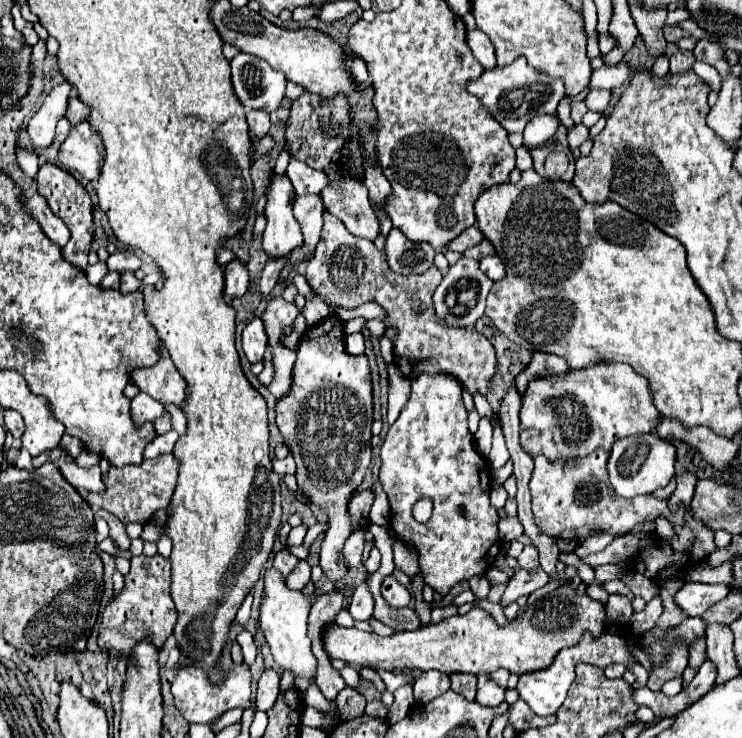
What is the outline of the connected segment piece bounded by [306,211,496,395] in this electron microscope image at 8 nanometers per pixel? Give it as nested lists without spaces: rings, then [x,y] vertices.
[[[324,211],[324,227],[322,227],[322,237],[320,243],[312,255],[312,259],[306,265],[306,279],[312,287],[312,291],[316,295],[320,295],[328,305],[336,305],[336,307],[344,307],[344,309],[354,309],[366,301],[376,301],[378,305],[382,305],[388,311],[388,319],[384,321],[386,327],[394,325],[398,329],[398,337],[394,339],[394,359],[398,363],[398,367],[402,369],[404,377],[414,379],[416,375],[422,373],[450,373],[454,375],[470,393],[480,391],[486,395],[488,391],[488,381],[490,377],[496,373],[496,357],[494,357],[494,347],[490,345],[490,341],[480,335],[474,329],[446,329],[444,325],[440,325],[440,321],[434,315],[432,309],[432,295],[436,291],[436,287],[442,281],[442,273],[440,269],[432,267],[422,275],[400,275],[392,273],[388,266],[386,256],[376,249],[376,245],[368,239],[360,239],[356,235],[352,235],[344,223],[340,223],[340,219],[336,215],[332,215],[330,211]]]

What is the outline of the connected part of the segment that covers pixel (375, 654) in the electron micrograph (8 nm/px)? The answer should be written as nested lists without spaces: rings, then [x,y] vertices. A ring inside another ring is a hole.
[[[560,585],[558,589],[550,591],[546,597],[538,599],[534,605],[530,605],[530,609],[526,611],[526,615],[522,617],[522,621],[510,621],[504,627],[500,627],[490,613],[486,613],[484,609],[470,609],[466,615],[454,615],[448,617],[440,623],[428,623],[416,631],[396,631],[394,635],[388,637],[380,637],[376,633],[368,633],[368,631],[360,631],[356,627],[346,629],[340,627],[336,623],[332,623],[328,629],[324,629],[324,649],[328,653],[330,659],[342,659],[348,665],[354,667],[382,667],[386,671],[404,671],[404,669],[418,669],[418,671],[430,671],[430,669],[438,669],[442,673],[474,673],[478,675],[480,671],[484,671],[486,675],[494,673],[496,669],[504,667],[510,673],[522,675],[522,673],[530,673],[530,671],[538,671],[538,669],[546,669],[552,659],[556,657],[556,653],[562,647],[570,647],[576,645],[582,637],[584,631],[592,631],[594,635],[600,635],[606,627],[606,607],[604,603],[588,597],[588,595],[578,595],[574,585]]]

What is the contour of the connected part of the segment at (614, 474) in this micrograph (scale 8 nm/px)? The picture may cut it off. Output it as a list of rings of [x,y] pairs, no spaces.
[[[646,433],[646,435],[632,435],[618,439],[610,451],[608,457],[608,473],[610,473],[610,483],[620,497],[636,497],[636,495],[646,495],[654,493],[660,487],[666,487],[670,479],[674,477],[674,463],[676,463],[676,449],[670,441],[658,437],[656,433]]]

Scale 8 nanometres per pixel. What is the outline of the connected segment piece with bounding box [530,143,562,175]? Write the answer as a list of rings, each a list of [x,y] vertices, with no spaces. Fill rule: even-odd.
[[[550,143],[550,145],[542,145],[542,147],[536,147],[536,149],[530,151],[530,153],[532,153],[532,159],[534,159],[534,171],[536,171],[538,175],[544,175],[544,161],[546,161],[548,153],[550,153],[550,151],[556,151],[556,149],[562,149],[562,147]]]

